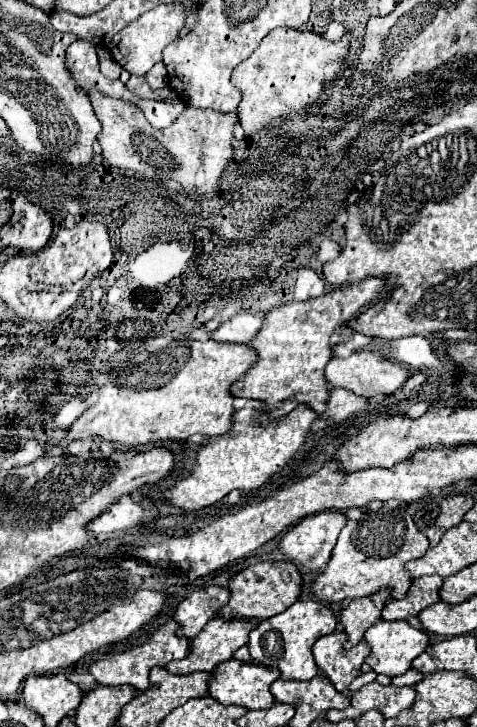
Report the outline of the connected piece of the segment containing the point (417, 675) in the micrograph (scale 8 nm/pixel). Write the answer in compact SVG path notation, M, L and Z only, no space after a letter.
M408 669L404 675L398 675L398 677L394 677L392 679L392 685L396 685L396 687L404 687L404 685L410 685L410 687L414 687L416 683L420 683L422 681L422 673L420 671L414 671L414 669Z

